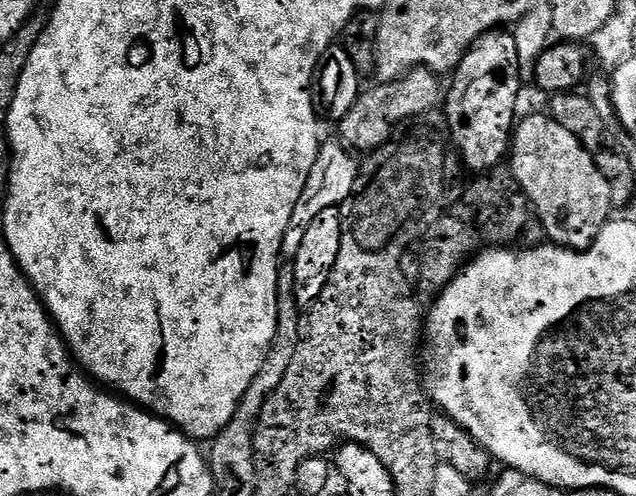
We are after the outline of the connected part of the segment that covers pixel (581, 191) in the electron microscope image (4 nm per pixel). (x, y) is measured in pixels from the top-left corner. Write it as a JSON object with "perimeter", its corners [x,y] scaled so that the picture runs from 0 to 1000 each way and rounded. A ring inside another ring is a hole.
{"perimeter":[[[836,228],[822,244],[824,238],[810,254],[802,286],[805,353],[818,371],[819,391],[830,399],[832,415],[854,454],[860,484],[888,502],[917,506],[964,435],[959,369],[937,333],[936,317],[929,317],[921,296],[909,288],[909,280],[903,280],[903,272],[896,272],[896,264],[890,264],[890,256],[884,256],[884,248],[877,248],[866,232],[855,230],[854,236],[849,228]]]}

